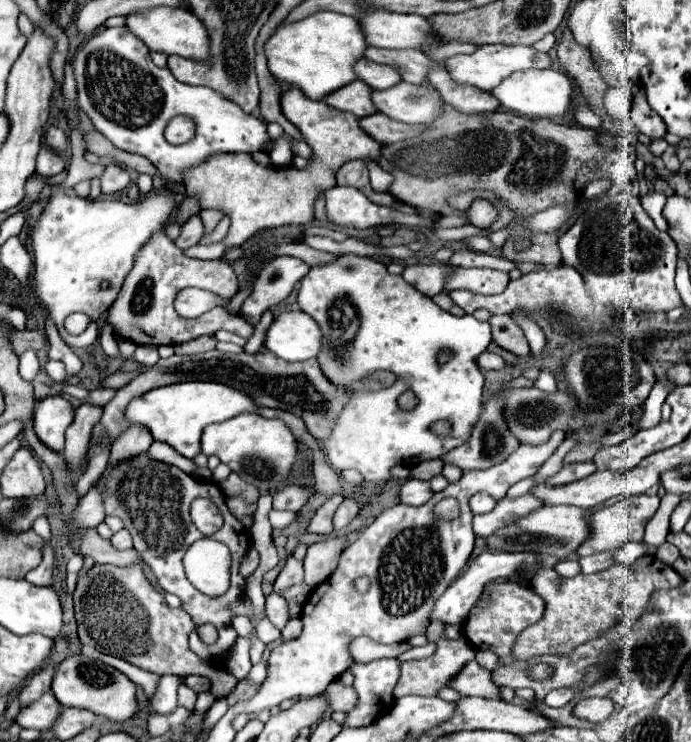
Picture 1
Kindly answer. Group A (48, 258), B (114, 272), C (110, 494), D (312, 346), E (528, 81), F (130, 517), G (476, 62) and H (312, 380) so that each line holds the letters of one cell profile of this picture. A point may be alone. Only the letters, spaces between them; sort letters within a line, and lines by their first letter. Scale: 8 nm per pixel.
A B
C F
D
E
G
H

